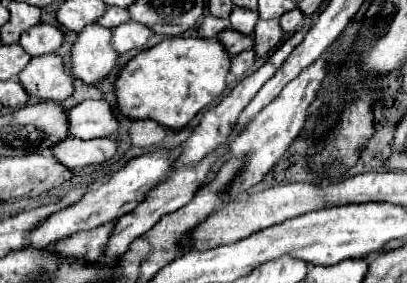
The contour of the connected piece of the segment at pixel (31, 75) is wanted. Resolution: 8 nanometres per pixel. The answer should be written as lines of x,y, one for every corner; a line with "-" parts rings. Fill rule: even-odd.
59,55
33,57
19,73
19,81
25,85
27,93
39,101
61,103
73,93
73,75
65,69

